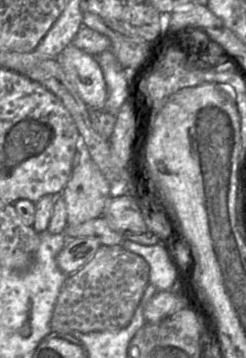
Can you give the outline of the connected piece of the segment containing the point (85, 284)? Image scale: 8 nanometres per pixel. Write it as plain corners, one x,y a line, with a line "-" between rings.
101,245
91,260
64,282
50,322
52,332
91,333
127,327
149,284
149,274
149,264
140,255
121,245

